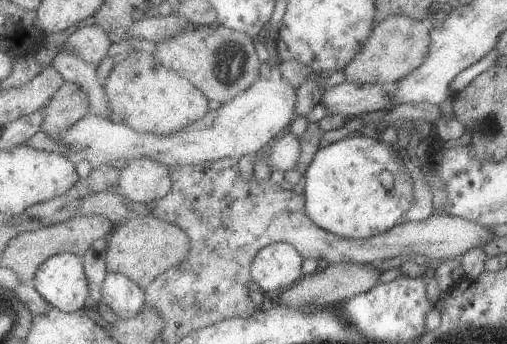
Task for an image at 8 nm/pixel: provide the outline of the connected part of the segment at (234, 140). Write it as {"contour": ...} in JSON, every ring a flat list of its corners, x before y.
{"contour":[[274,74,268,79,262,77,230,102,218,109,210,109,204,118,175,133,141,133,126,123,115,123,108,117,90,111,56,140,68,147,68,156,85,159,92,166,137,158,151,158,170,168,194,166,226,157,239,159,246,154,258,154,273,139,288,130,296,117,297,92,285,78]]}

